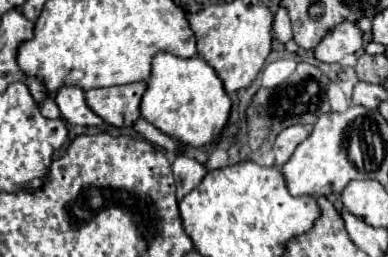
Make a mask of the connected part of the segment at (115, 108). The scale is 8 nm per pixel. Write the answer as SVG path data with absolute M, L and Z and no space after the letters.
M146 82L94 88L86 92L86 104L106 124L112 124L116 128L134 126L134 122L140 118L140 102L144 92Z

